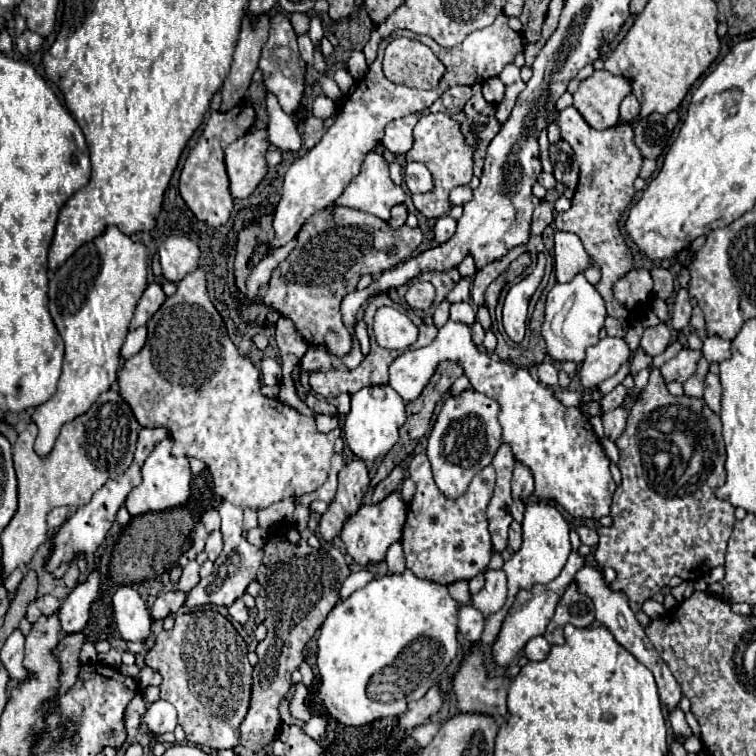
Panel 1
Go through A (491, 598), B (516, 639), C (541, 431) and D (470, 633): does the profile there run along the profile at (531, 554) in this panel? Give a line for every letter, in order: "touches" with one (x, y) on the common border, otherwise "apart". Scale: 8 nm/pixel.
A: touches (507, 594)
B: touches (527, 590)
C: touches (556, 506)
D: touches (482, 631)

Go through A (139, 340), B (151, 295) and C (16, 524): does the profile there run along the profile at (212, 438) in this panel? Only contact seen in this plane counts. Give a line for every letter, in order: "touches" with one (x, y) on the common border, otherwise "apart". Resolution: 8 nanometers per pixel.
A: touches (142, 346)
B: touches (156, 311)
C: touches (130, 409)

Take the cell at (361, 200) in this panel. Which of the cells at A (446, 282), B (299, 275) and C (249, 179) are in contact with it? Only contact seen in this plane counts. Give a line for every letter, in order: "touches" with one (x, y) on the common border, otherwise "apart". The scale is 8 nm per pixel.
A: apart
B: touches (361, 211)
C: apart

